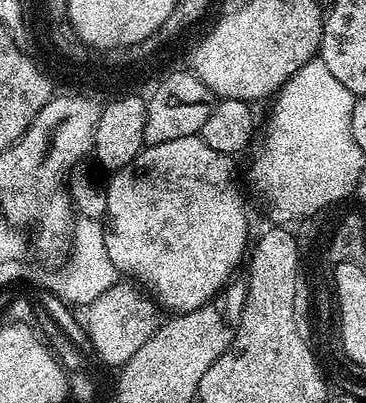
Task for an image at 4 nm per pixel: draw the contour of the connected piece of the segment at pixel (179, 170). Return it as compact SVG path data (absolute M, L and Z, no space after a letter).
M200 135L188 136L187 138L175 138L175 142L159 142L142 148L140 154L135 157L127 166L123 166L118 172L108 177L109 184L105 188L107 208L103 219L105 230L105 245L111 262L117 267L118 273L130 281L136 282L146 293L151 294L162 309L170 308L168 311L173 314L182 312L194 312L199 306L212 300L222 288L230 283L233 271L237 263L246 255L245 239L249 236L249 220L245 217L245 204L241 201L241 192L233 181L233 163L230 157L225 156L219 150L211 150L207 142L202 140Z

